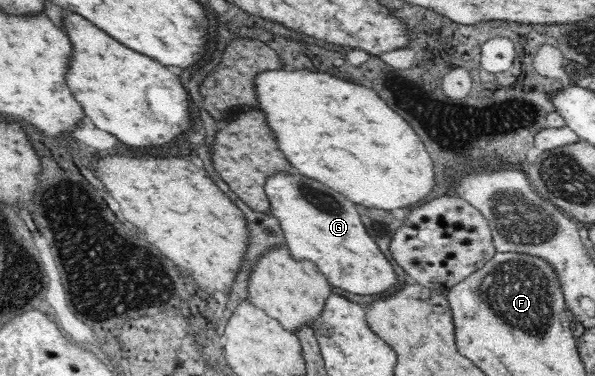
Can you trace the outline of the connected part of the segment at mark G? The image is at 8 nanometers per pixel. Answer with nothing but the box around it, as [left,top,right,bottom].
[264,171,396,296]

